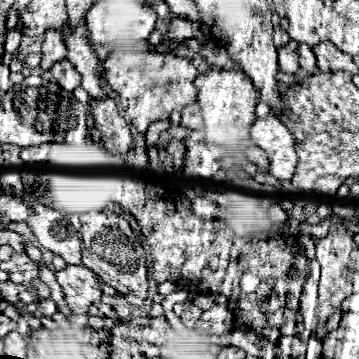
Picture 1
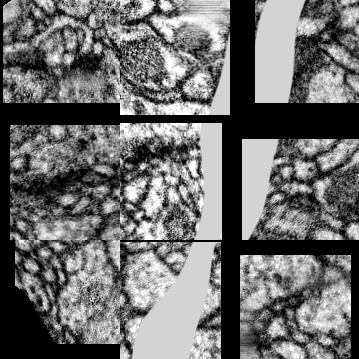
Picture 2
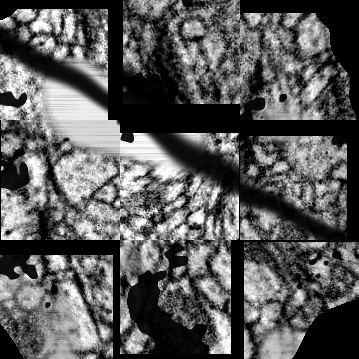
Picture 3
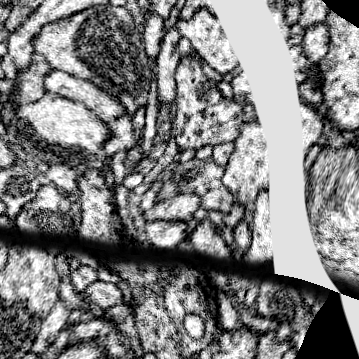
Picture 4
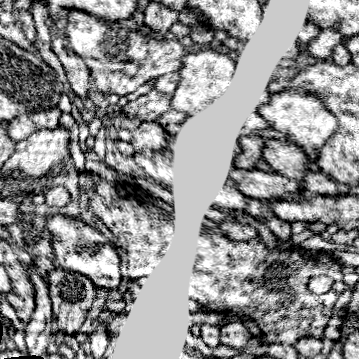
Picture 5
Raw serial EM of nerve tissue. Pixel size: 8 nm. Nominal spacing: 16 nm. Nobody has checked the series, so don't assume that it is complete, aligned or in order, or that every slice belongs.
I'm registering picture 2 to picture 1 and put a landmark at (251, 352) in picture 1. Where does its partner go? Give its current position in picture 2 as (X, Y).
(9, 45)

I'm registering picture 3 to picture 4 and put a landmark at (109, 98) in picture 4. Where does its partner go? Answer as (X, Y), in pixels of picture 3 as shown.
(202, 293)

